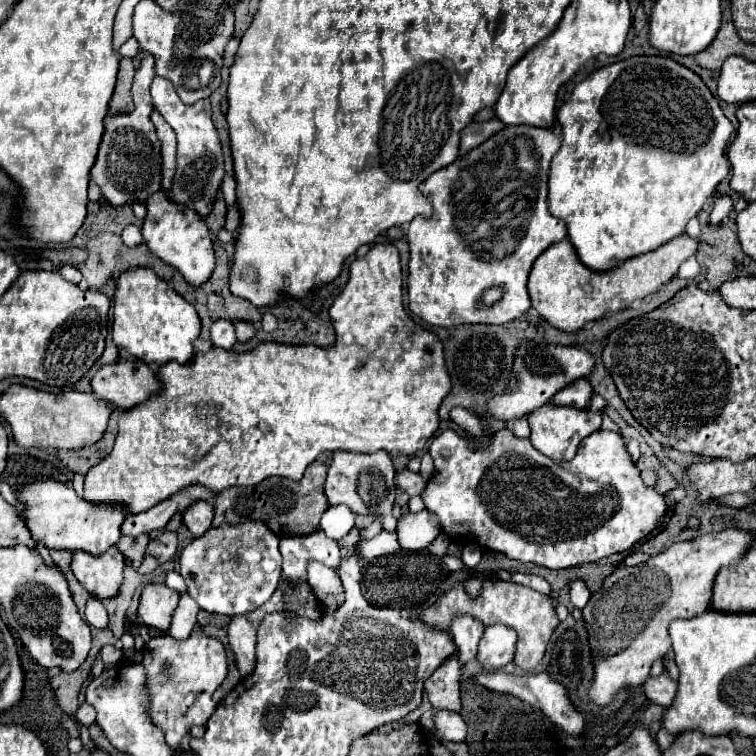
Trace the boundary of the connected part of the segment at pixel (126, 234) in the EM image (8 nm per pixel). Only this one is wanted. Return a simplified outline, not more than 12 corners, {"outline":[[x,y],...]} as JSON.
{"outline":[[135,224],[123,230],[121,238],[127,246],[137,246],[143,240],[141,228]]}

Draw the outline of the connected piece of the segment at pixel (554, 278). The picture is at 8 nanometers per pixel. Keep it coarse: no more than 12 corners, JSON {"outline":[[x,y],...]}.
{"outline":[[681,234],[593,272],[549,246],[527,284],[551,326],[577,332],[657,292],[697,252]]}

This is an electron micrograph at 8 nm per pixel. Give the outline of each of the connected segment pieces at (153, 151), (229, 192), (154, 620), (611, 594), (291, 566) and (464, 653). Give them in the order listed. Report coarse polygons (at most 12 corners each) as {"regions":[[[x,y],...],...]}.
{"regions":[[[149,54],[133,114],[107,116],[91,182],[113,206],[161,190]],[[229,174],[221,180],[227,206],[237,204],[235,180]],[[147,584],[137,610],[140,624],[165,632],[179,594]],[[755,534],[675,542],[617,568],[583,608],[589,696],[641,686],[669,622],[711,604]],[[323,530],[281,538],[283,576],[307,580],[307,564],[341,562],[337,542]],[[455,614],[451,634],[459,662],[477,656],[485,626],[471,614]]]}

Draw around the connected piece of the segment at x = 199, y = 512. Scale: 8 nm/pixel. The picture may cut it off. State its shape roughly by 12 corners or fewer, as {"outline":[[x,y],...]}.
{"outline":[[193,502],[183,524],[193,538],[203,536],[213,522],[209,502]]}

